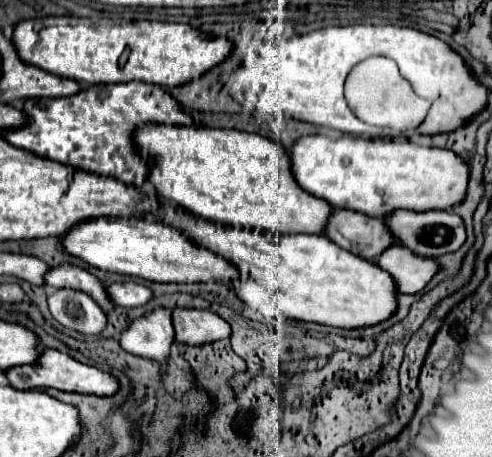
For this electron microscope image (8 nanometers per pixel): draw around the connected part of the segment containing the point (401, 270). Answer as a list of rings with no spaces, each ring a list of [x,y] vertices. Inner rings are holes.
[[[389,246],[373,264],[393,274],[391,278],[399,294],[421,292],[437,272],[437,262],[433,258],[417,258],[417,254],[409,254],[403,246]]]

